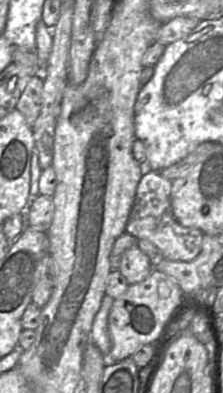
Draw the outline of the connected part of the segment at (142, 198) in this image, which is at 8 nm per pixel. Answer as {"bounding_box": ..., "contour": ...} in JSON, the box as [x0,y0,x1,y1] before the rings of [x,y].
{"bounding_box":[125,168,204,262],"contour":[[[145,168],[136,190],[125,231],[138,240],[148,240],[156,245],[164,259],[189,262],[201,251],[204,233],[197,228],[181,226],[173,215],[171,208],[172,181],[161,176],[159,172]]]}

